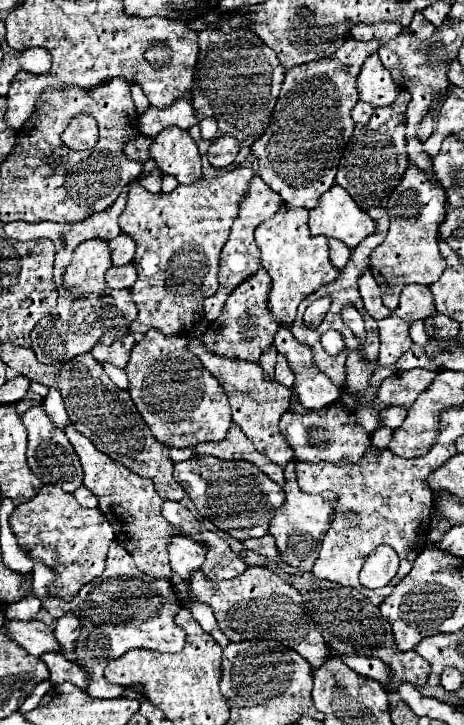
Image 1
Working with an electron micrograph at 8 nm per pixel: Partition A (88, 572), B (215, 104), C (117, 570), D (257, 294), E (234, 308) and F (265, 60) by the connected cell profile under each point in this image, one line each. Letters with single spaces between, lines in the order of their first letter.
A
B F
C
D E

